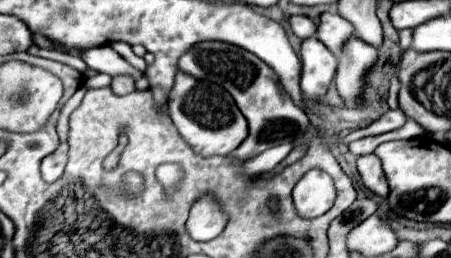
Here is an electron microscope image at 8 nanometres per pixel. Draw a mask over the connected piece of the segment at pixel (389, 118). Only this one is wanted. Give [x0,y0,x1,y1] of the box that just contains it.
[347,107,407,141]

